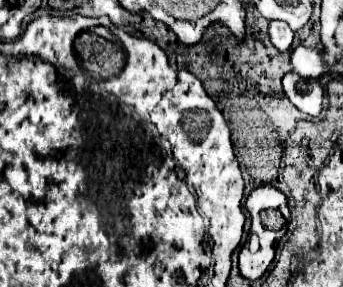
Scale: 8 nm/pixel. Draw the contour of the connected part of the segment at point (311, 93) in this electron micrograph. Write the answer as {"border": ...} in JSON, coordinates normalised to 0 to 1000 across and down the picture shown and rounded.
{"border":[[[845,251],[822,279],[840,348],[886,397],[927,404],[945,376],[945,307],[921,279],[886,279],[875,258]]]}

